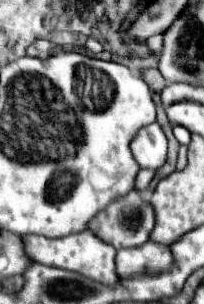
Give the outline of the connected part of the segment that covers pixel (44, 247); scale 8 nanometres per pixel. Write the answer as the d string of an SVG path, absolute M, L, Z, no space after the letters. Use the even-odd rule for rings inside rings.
M86 228L78 234L64 236L64 238L22 236L22 244L24 244L24 250L30 256L30 260L36 260L40 264L58 264L60 268L76 270L78 274L82 274L82 276L86 276L94 282L102 282L106 286L112 286L112 284L118 282L116 248L112 244L106 244L102 238L94 236L94 232L90 232L90 228Z

